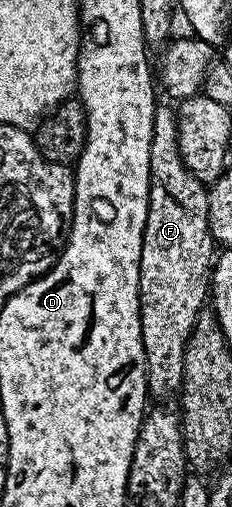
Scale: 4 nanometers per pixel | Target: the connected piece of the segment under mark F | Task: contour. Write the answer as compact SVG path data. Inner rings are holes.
M157 106L150 141L150 193L148 216L142 237L140 258L140 324L142 345L148 366L148 394L153 400L172 399L179 396L184 386L184 354L186 341L194 329L200 312L205 310L210 295L210 268L214 263L214 240L208 228L208 187L186 169L180 152L180 124L175 110Z

